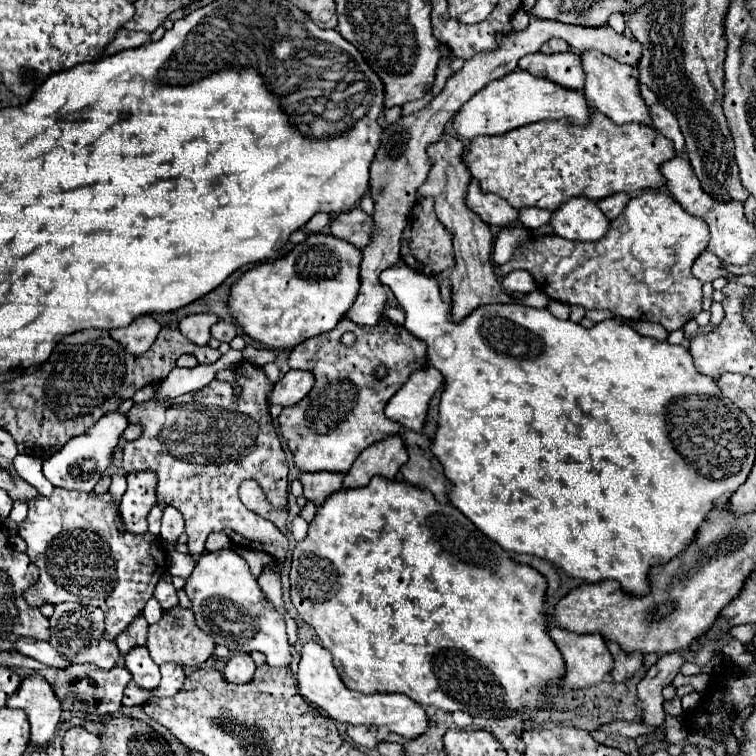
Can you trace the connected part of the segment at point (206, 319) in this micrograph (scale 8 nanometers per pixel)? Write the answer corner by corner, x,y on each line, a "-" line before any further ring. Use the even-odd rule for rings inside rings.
192,314
180,322
180,332
196,346
206,346
210,340
210,326
218,322
214,314

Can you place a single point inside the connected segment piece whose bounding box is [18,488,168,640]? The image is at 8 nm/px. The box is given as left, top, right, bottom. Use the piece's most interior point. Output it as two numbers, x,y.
71,537

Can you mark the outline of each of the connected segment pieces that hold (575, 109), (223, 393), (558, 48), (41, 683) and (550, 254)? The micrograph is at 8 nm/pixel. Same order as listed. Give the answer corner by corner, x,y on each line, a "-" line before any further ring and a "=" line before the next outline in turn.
514,70
500,80
490,82
478,94
474,94
456,114
454,128
460,136
472,140
476,136
506,134
514,128
540,122
540,120
566,120
568,124
590,122
590,108
582,90
564,88
552,80
532,76
526,70
=
242,360
240,362
240,386
244,390
240,394
240,400
234,396
232,386
228,382
212,380
202,390
172,398
172,400
168,400
168,404
158,402
156,398
146,400
142,404
134,404
126,416
128,416
130,424
142,426
142,436
138,440
126,442
124,456
122,456
122,468
126,470
126,474
150,470
158,476
156,498
158,498
158,502
174,506
182,512
182,516
186,520
186,534
188,534
186,546
192,556
200,556
204,552
208,534
224,532
232,540
232,544
236,544
240,548
250,548
256,552
272,554
272,558
274,558
272,566
274,566
274,572
278,574
282,570
282,564
286,558
286,548
288,548
286,534
274,522
248,510
242,504
242,500
238,498
238,486
242,484
242,480
252,478
262,486
266,500
274,508
284,508
288,502
288,462
286,462
286,454
282,450
282,444
278,440
278,434
272,426
272,418
268,412
268,394
272,392
274,384
268,380
268,376
264,374
262,368
254,366
248,360
=
548,40
540,48
542,54
556,54
556,52
568,52
568,50
570,50
570,46
564,40
=
24,678
22,686
16,690
16,694
12,694
8,698
8,708
20,708
26,712
28,716
28,722
32,726
30,730
30,742
36,746
36,748
46,748
46,744
54,738
56,734
56,728
58,728
58,722
60,722
60,702
56,698
56,694
52,692
50,684
44,680
44,678
=
644,192
640,196
634,196
628,202
626,210
616,220
612,220
606,238
602,238
600,242
572,242
556,234
538,236
524,242
510,258
510,262
498,268
502,276
518,268
528,270
534,276
538,290
542,290
552,300
578,304
586,310
606,308
612,314
628,320
662,324
668,332
672,332
682,328
702,310
702,282
694,278
690,268
692,262
706,250
708,240
710,228
702,218
686,214
686,210
664,192

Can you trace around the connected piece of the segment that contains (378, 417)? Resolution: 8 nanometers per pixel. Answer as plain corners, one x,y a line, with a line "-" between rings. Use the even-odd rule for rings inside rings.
342,318
338,326
330,332
324,332
320,336
314,336
302,344
298,344
290,358
288,358
290,368
294,370
308,370
314,374
314,386
302,398
296,406
284,408
278,422
282,436
286,438
286,444
294,456
294,464
302,472
348,472
358,454
370,446
372,442
378,442
390,434
396,434
400,430
400,424
390,420
384,414
384,406
388,400
404,386
404,382
410,378
414,370
420,370
422,366
428,366
428,356
426,356
426,342
412,336
404,326
392,324
388,318
380,318
376,326
360,326
354,324
350,318
-
350,330
356,334
356,344
352,348
344,348
340,344
340,336
-
384,366
386,374
384,378
376,376
376,370

